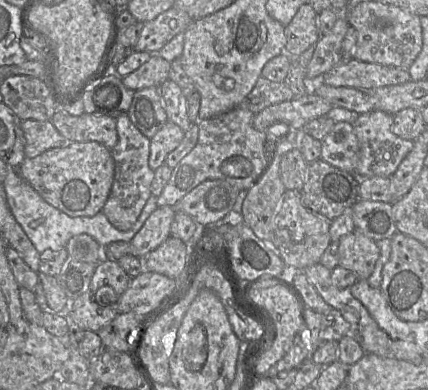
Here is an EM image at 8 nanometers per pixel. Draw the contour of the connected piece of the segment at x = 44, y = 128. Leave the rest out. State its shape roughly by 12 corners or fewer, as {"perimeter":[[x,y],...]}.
{"perimeter":[[21,120],[26,158],[73,142],[50,120]]}

